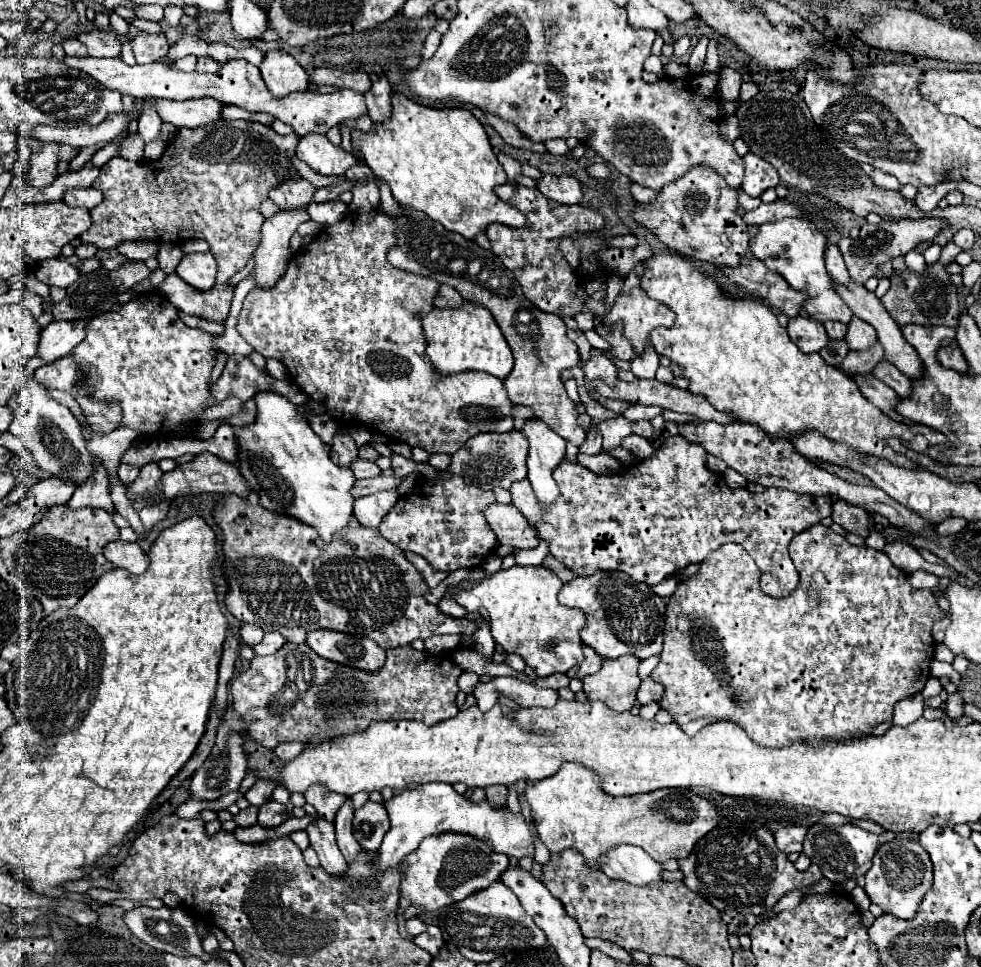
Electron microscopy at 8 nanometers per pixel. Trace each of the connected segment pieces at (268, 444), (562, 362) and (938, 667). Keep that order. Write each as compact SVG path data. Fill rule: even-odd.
M261 391L255 395L255 401L255 423L235 427L235 435L239 435L237 461L241 465L241 475L261 497L261 505L265 509L299 519L301 523L317 529L319 537L329 543L333 535L345 529L353 517L353 471L331 461L329 447L323 447L323 441L313 433L309 423L297 415L295 405L285 397Z
M403 209L403 215L395 217L395 221L399 225L399 243L389 251L389 263L397 269L407 269L411 273L433 277L443 285L451 285L465 301L487 307L515 357L513 371L503 379L509 401L513 405L529 407L533 411L533 419L547 423L557 435L579 447L585 441L585 431L575 421L575 415L579 413L575 411L575 403L567 397L561 381L561 371L579 365L579 353L577 345L567 337L563 319L553 313L543 313L529 303L521 293L515 275L501 265L497 255L481 249L475 241L447 231L443 225L415 209Z
M934 659L931 663L930 673L934 677L948 677L949 680L954 683L958 689L961 687L962 677L953 669L951 664Z

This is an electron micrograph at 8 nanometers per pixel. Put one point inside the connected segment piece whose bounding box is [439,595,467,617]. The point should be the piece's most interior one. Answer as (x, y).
(447, 605)

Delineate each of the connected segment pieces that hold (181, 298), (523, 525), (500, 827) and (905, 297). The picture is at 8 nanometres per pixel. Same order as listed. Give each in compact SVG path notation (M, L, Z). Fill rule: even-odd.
M175 273L159 285L163 295L183 313L195 315L213 323L225 323L233 299L231 285L215 285L211 291L195 291L195 287L183 283Z
M491 503L483 511L487 523L497 535L497 541L501 545L509 545L513 549L531 549L537 547L539 539L529 525L529 521L517 511L515 505L503 505L503 503Z
M427 783L423 787L405 789L401 795L395 795L389 803L385 803L391 829L387 831L377 855L373 857L373 867L379 871L397 867L403 861L403 855L415 851L419 843L429 835L439 835L445 831L455 833L471 833L477 839L491 843L491 847L499 853L513 855L517 859L525 855L533 855L533 835L523 815L513 815L507 811L491 811L487 801L483 803L467 803L463 795L459 795L447 783Z
M949 241L941 251L941 259L933 265L927 265L925 275L917 277L917 275L905 273L903 283L891 281L891 289L881 297L881 301L899 325L907 325L907 323L947 325L947 327L957 325L957 321L959 321L959 299L957 299L955 287L951 287L951 283L949 283L949 275L945 273L945 265L951 263L955 259L955 255L961 253L961 251L963 249L959 245ZM935 285L947 285L947 287L935 287Z

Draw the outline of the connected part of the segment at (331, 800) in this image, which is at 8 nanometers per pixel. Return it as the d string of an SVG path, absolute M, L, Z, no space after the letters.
M309 787L305 793L305 799L309 805L313 805L319 813L321 819L333 821L339 807L345 803L347 797L339 795L339 793L331 793L331 791L323 791L323 787Z

